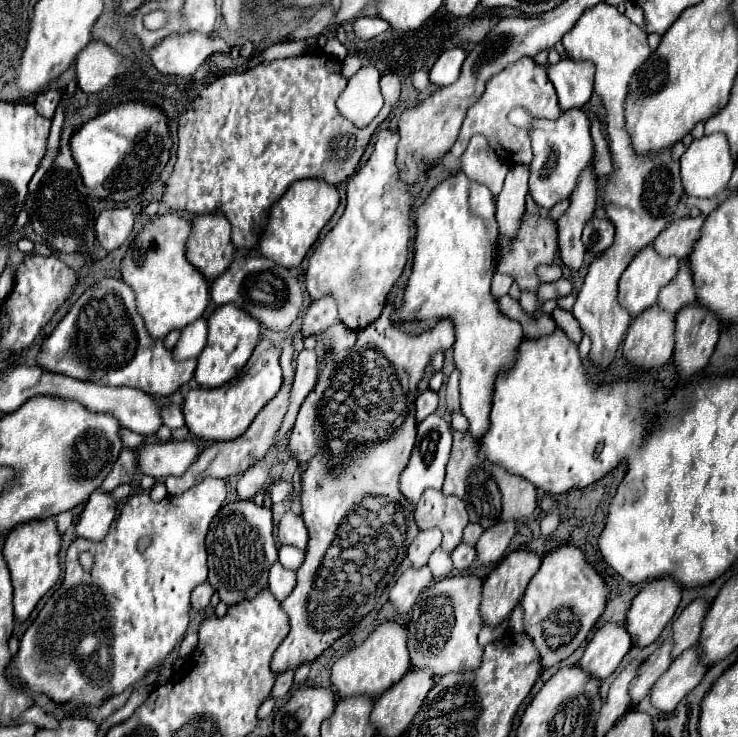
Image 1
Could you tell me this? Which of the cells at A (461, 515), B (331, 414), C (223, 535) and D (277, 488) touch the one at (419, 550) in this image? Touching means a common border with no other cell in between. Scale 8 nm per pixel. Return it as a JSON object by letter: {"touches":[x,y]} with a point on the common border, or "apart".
{"A":{"touches":[438,529]},"B":{"touches":[411,543]},"C":"apart","D":"apart"}

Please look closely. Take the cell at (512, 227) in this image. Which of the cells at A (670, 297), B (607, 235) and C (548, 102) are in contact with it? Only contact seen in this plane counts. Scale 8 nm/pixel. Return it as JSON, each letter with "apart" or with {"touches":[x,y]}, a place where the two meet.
{"A":"apart","B":"apart","C":{"touches":[520,164]}}

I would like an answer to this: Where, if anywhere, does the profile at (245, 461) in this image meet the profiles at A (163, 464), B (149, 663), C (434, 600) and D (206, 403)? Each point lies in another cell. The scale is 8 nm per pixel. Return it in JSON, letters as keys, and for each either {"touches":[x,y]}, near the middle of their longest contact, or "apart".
{"A":{"touches":[186,468]},"B":{"touches":[199,482]},"C":"apart","D":{"touches":[252,422]}}

